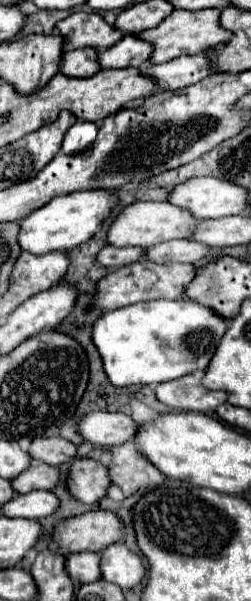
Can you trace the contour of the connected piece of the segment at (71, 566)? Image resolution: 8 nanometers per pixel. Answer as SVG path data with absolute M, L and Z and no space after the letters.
M78 552L66 554L64 570L74 584L86 584L100 580L100 556L96 552Z

